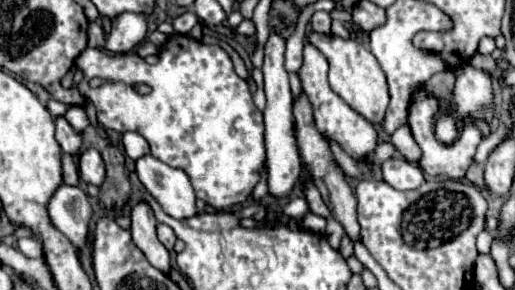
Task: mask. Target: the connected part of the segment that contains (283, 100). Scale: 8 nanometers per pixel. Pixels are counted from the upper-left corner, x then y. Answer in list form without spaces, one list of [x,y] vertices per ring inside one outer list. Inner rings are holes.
[[[270,33],[264,47],[264,143],[266,143],[266,169],[268,169],[268,193],[276,199],[284,199],[292,193],[300,177],[300,153],[294,137],[294,115],[292,115],[292,93],[288,73],[284,69],[284,39]]]

